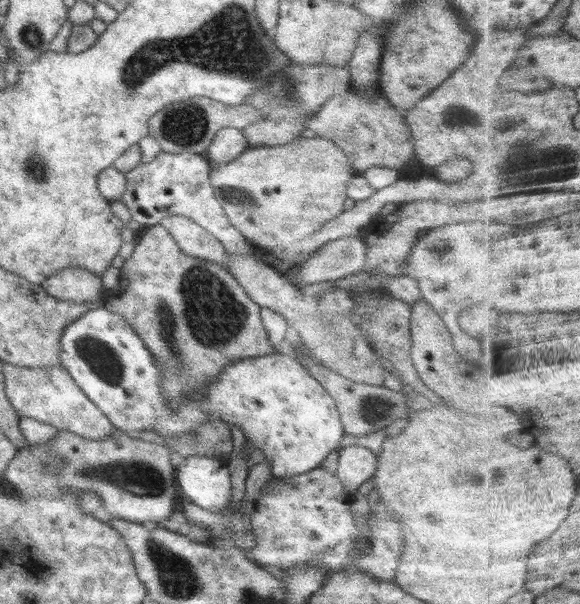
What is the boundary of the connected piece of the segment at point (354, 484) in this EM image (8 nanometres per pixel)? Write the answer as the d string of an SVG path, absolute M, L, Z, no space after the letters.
M358 445L349 446L339 452L335 476L343 488L352 494L358 491L363 482L374 476L377 467L378 458L371 450Z

